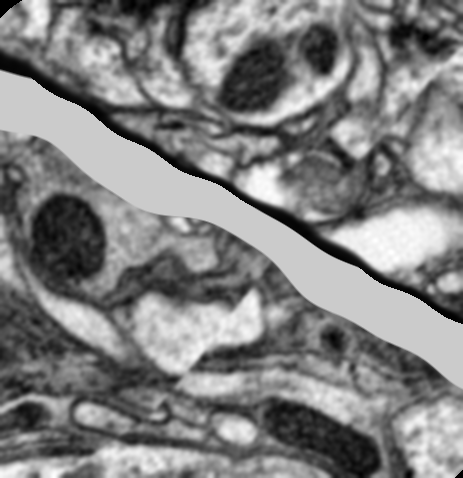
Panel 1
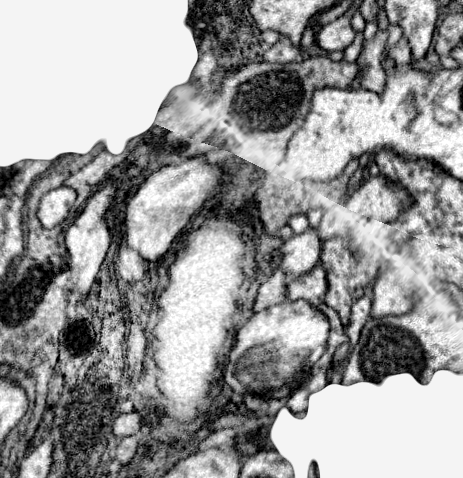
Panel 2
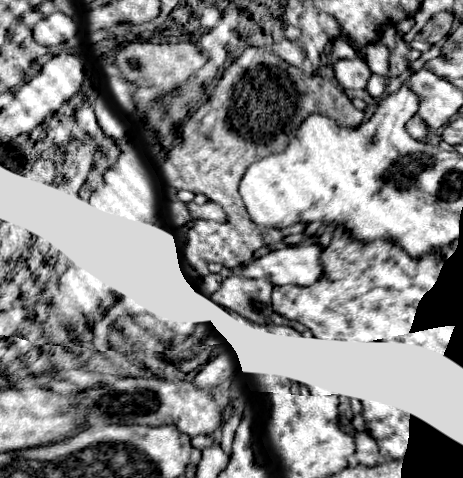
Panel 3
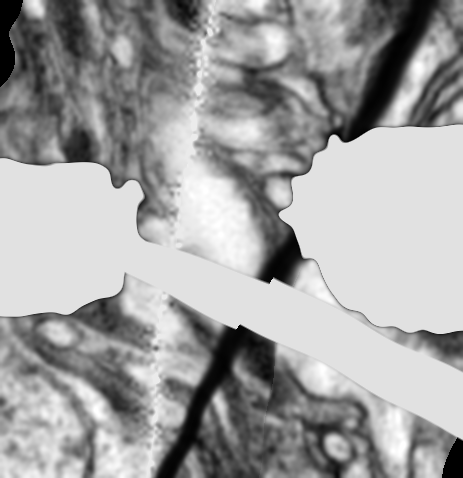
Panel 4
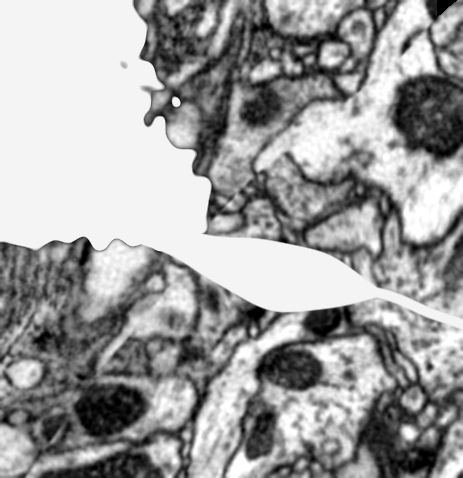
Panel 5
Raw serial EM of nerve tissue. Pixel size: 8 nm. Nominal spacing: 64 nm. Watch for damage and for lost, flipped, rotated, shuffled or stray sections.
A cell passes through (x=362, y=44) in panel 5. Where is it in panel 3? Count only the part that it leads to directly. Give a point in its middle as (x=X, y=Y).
(x=378, y=58)

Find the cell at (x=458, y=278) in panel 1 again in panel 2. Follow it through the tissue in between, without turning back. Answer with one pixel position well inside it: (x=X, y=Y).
(x=127, y=424)

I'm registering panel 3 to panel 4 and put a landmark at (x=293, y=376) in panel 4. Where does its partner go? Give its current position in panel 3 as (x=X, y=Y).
(x=297, y=128)

